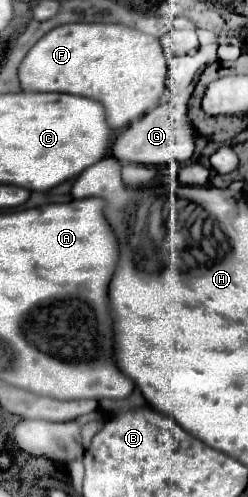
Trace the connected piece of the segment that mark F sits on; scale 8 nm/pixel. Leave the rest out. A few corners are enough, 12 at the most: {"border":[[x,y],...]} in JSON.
{"border":[[65,24],[19,66],[25,92],[105,106],[119,130],[167,88],[157,38]]}

